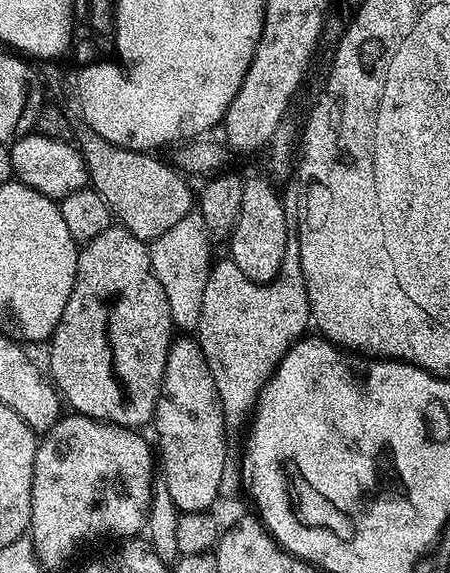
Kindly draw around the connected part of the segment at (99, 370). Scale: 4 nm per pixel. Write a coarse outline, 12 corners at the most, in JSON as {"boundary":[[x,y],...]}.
{"boundary":[[148,242],[79,250],[50,380],[76,414],[150,426],[173,340]]}

